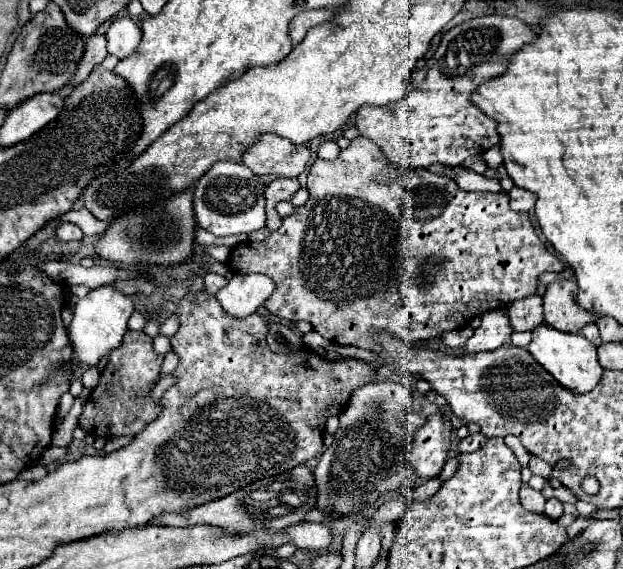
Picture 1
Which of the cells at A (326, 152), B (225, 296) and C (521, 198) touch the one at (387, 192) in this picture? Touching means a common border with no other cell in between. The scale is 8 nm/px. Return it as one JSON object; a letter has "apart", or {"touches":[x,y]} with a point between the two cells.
{"A":{"touches":[331,159]},"B":{"touches":[264,275]},"C":{"touches":[512,208]}}

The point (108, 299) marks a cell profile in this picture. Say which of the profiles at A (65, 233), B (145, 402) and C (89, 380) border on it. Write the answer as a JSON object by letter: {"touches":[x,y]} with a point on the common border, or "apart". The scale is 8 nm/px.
{"A":"apart","B":{"touches":[119,345]},"C":{"touches":[88,367]}}

